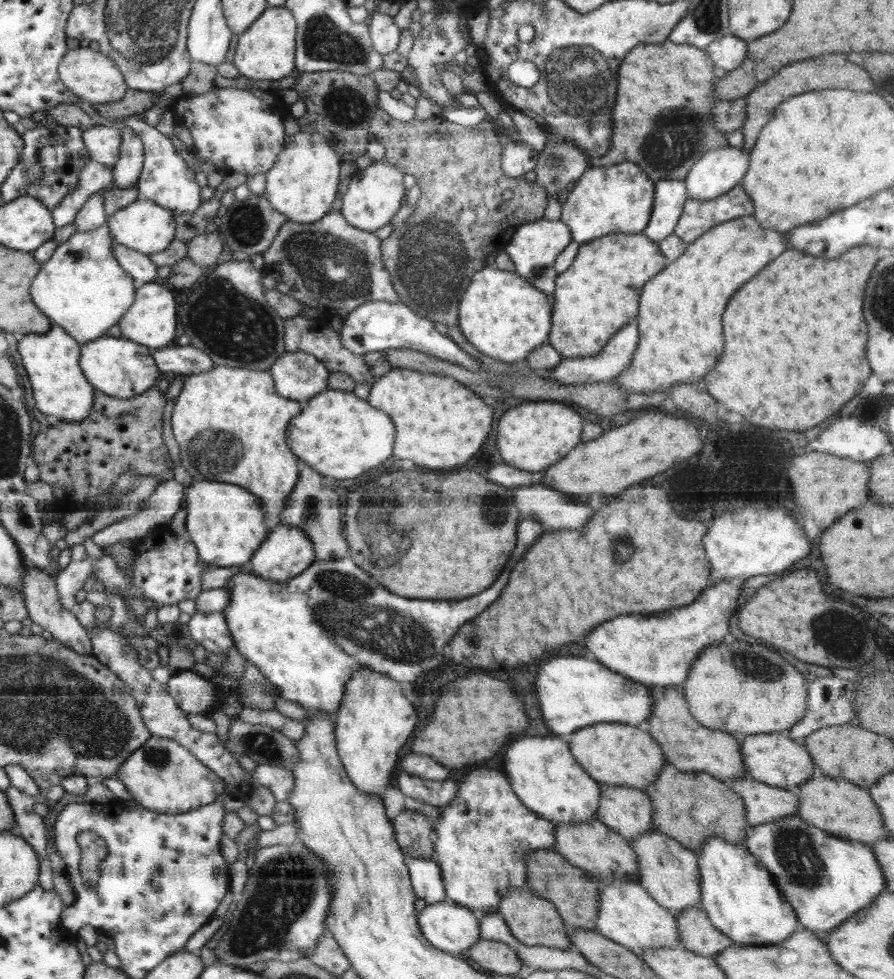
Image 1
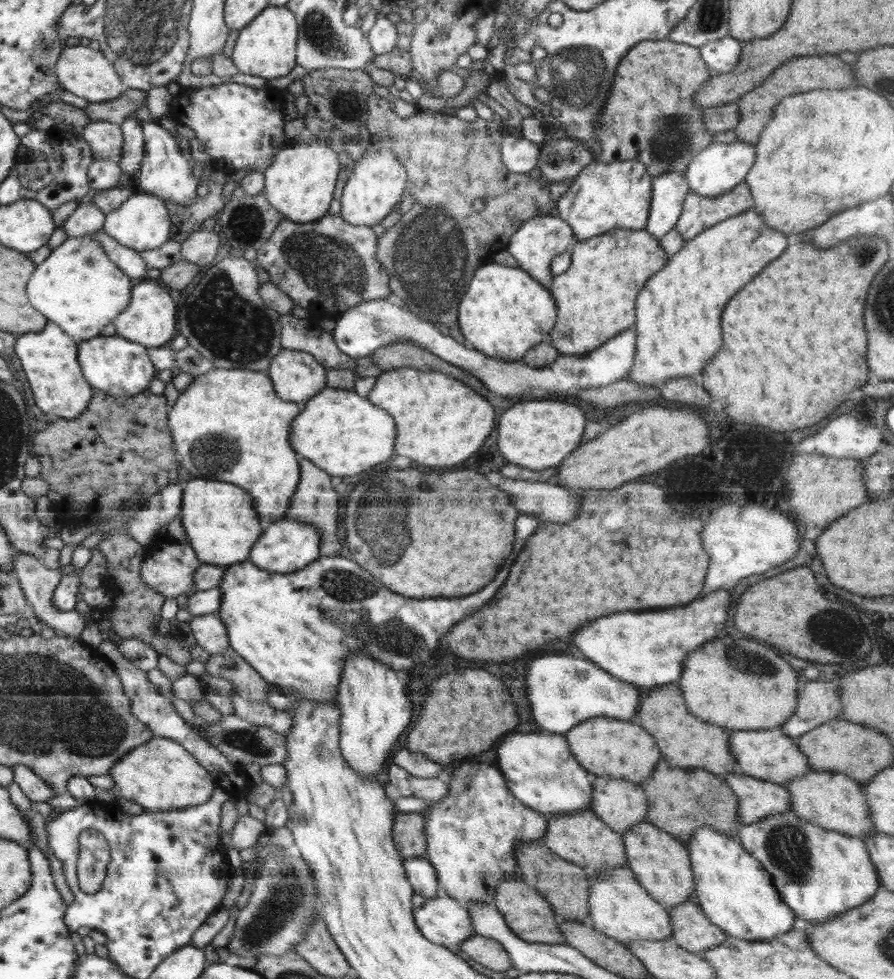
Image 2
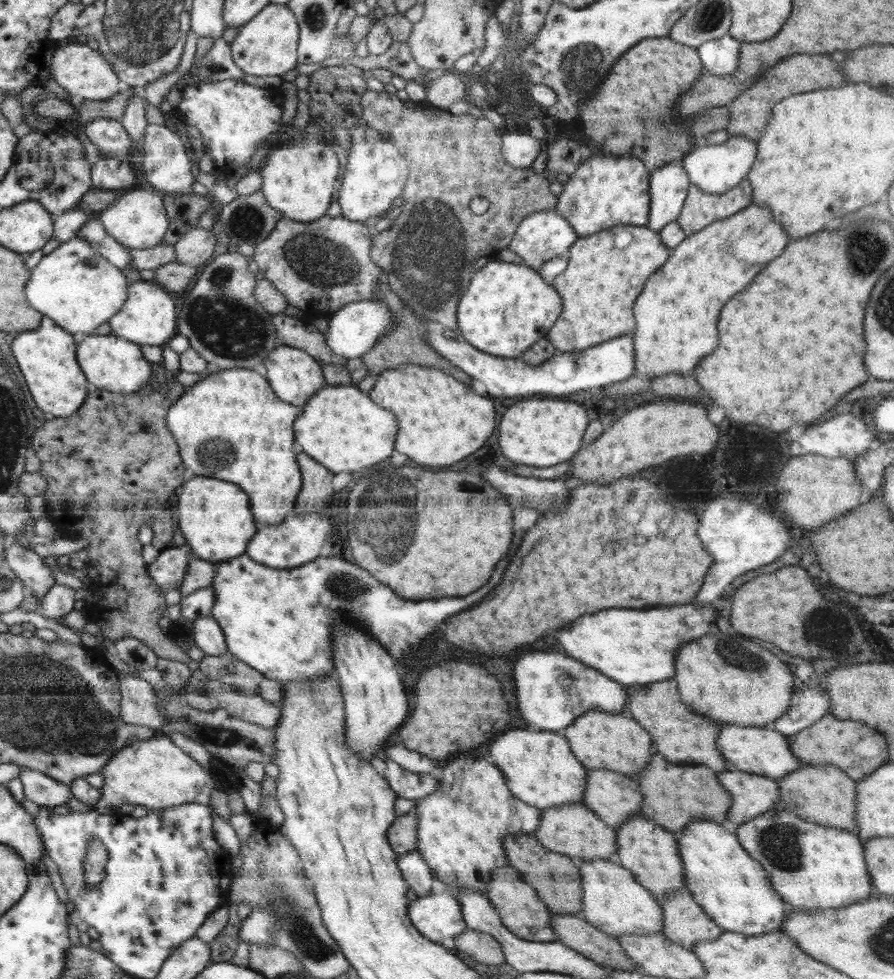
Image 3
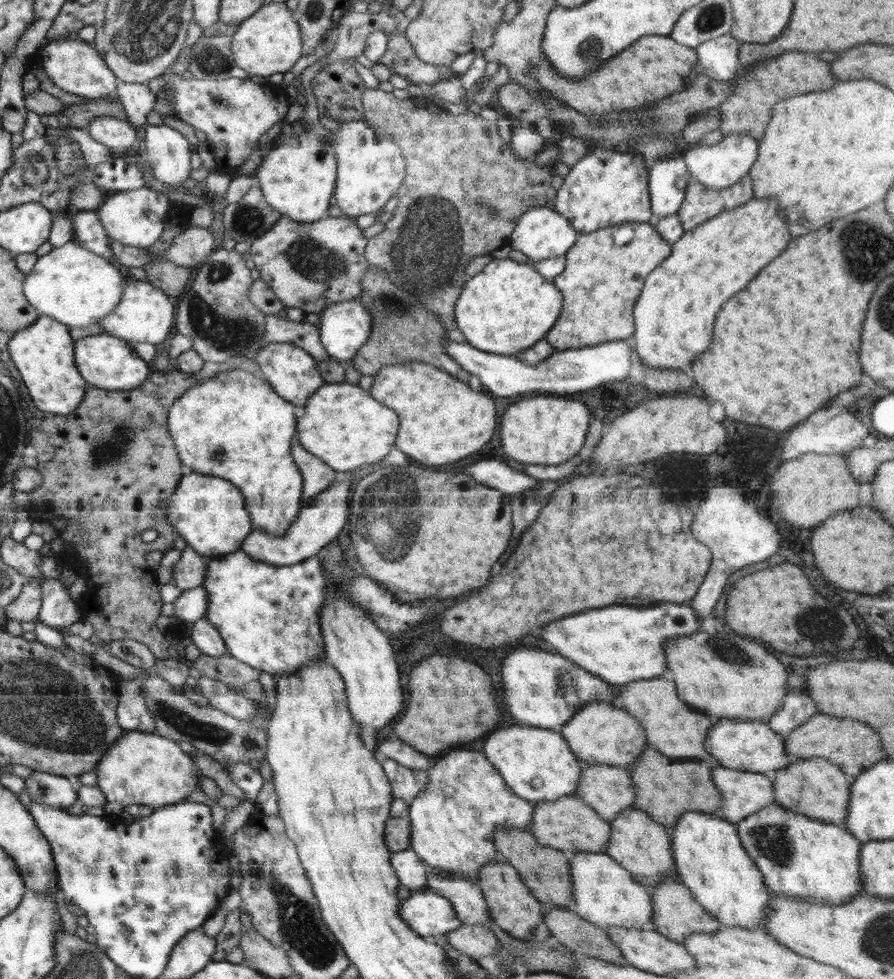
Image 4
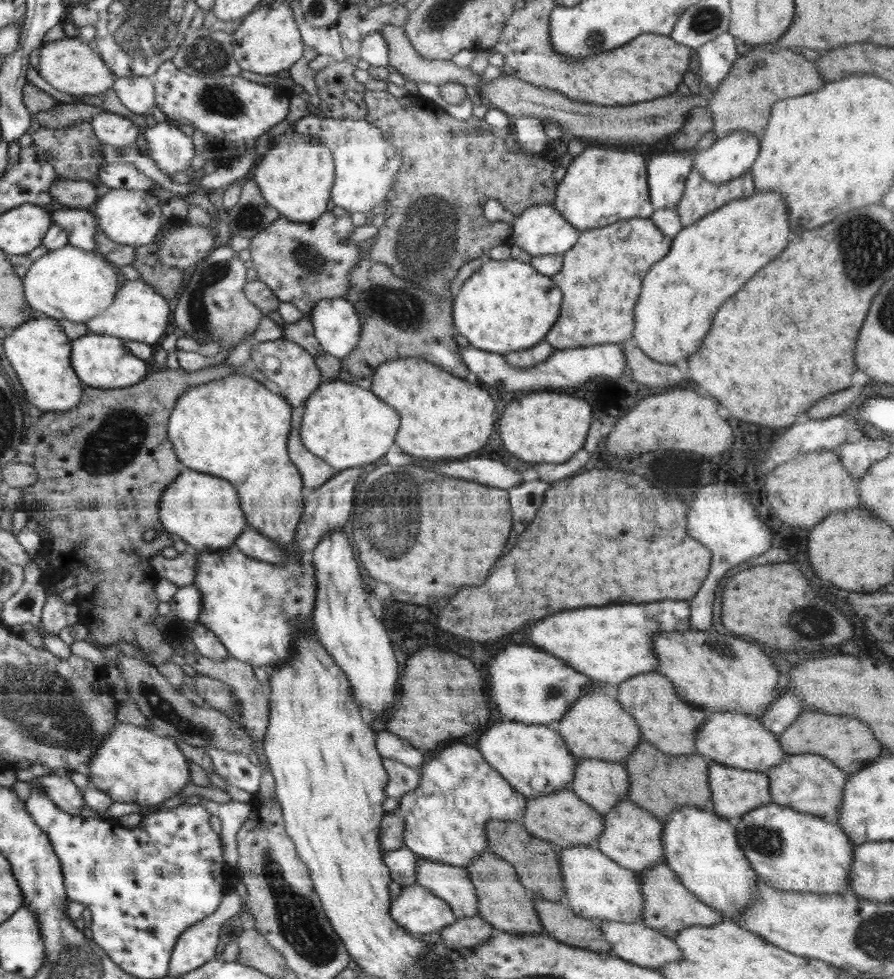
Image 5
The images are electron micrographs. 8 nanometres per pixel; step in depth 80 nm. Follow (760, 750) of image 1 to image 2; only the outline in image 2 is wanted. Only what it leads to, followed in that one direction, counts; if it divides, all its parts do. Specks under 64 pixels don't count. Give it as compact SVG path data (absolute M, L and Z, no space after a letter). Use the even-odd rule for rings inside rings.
M781 727L768 730L730 730L728 734L730 750L735 756L737 770L740 773L786 787L793 778L800 778L810 770L807 756L799 749L795 739L783 733Z

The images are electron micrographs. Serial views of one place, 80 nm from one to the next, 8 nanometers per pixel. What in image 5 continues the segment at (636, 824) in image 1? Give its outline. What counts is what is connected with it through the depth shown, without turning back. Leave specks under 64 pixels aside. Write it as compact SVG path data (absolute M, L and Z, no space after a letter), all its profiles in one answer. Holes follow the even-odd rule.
M576 758L570 789L602 816L627 799L629 776L624 764L593 758Z

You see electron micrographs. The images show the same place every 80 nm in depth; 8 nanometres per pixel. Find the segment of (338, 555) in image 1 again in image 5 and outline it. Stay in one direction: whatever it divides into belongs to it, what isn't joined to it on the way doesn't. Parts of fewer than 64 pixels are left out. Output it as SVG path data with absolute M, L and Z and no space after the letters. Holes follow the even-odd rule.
M304 405L292 407L292 426L287 440L287 451L289 452L290 460L300 471L303 488L307 492L322 486L337 474L337 471L319 456L304 448L301 443L300 427L304 409Z

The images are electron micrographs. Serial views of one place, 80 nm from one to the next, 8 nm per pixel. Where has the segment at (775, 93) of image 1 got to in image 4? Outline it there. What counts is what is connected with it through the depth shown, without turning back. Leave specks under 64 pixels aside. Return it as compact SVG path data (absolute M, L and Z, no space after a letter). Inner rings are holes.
M799 51L782 53L778 57L738 70L732 80L733 93L718 107L722 117L719 129L725 136L734 132L745 133L758 141L764 136L773 107L778 102L796 95L832 88L838 81L833 78L826 62L812 54L802 54Z

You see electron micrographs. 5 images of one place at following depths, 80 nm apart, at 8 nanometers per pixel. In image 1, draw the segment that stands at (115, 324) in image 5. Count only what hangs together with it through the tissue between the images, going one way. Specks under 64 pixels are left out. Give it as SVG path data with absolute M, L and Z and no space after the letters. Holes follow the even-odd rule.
M161 281L147 282L136 290L136 299L132 307L122 316L118 326L122 336L148 348L158 349L175 343L179 331L177 328L177 304L168 288Z

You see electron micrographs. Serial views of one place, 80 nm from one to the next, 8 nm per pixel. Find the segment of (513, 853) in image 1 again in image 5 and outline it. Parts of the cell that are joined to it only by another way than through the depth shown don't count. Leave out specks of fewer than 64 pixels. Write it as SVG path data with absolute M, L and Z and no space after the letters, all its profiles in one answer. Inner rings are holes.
M448 744L434 759L425 762L420 768L421 779L418 786L400 797L396 813L404 819L404 840L415 855L426 860L443 862L452 866L464 867L483 852L489 850L485 824L490 820L512 820L520 822L527 799L520 794L495 768L488 764L481 752L468 744Z

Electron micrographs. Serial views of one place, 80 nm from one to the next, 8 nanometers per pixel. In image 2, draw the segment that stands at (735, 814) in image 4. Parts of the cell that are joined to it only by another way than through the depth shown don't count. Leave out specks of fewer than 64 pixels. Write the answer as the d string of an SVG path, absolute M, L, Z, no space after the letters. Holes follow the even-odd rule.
M728 774L724 781L738 798L740 824L754 824L771 814L790 810L790 793L780 784L760 780L746 774Z

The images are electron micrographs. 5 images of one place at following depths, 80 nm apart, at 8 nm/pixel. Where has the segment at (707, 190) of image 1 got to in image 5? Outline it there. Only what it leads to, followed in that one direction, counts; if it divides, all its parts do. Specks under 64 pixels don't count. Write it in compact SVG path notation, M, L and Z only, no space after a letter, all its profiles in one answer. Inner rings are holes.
M734 131L723 136L693 158L693 168L702 178L724 184L743 176L754 164L760 150L760 137L748 131Z

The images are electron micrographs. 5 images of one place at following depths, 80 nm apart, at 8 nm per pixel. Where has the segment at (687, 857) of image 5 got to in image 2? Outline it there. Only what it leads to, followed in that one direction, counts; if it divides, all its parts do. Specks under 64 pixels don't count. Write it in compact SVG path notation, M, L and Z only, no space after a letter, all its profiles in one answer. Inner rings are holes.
M711 826L697 828L685 844L689 852L694 875L695 900L714 926L720 927L727 935L742 940L769 940L779 934L790 932L798 926L795 912L783 901L782 895L773 883L772 875L741 845L735 835L724 834Z

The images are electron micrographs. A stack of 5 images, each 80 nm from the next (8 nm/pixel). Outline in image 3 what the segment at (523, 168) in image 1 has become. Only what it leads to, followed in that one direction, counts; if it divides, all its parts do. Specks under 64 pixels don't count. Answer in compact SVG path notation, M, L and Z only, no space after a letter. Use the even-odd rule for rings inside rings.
M516 132L502 134L502 156L514 168L529 168L544 148L542 140Z

